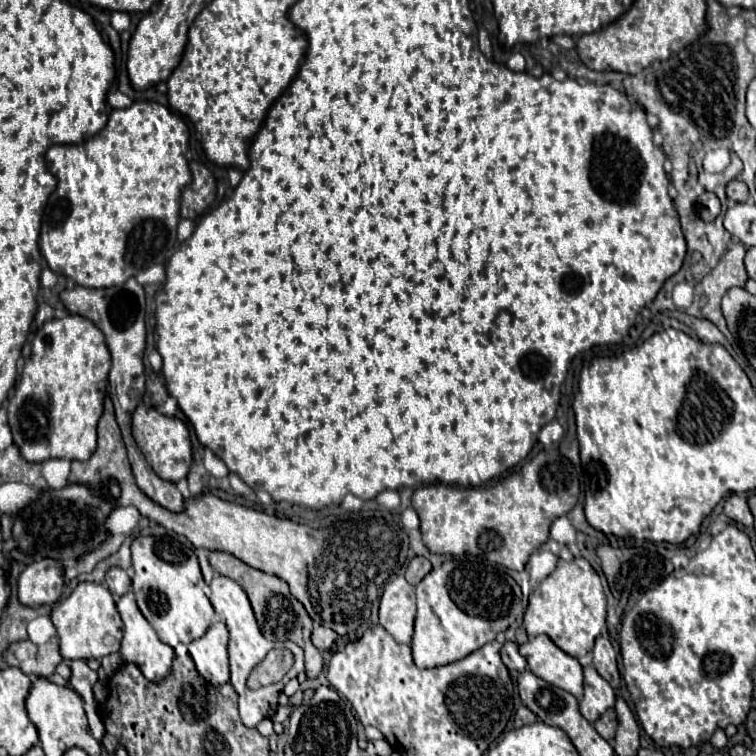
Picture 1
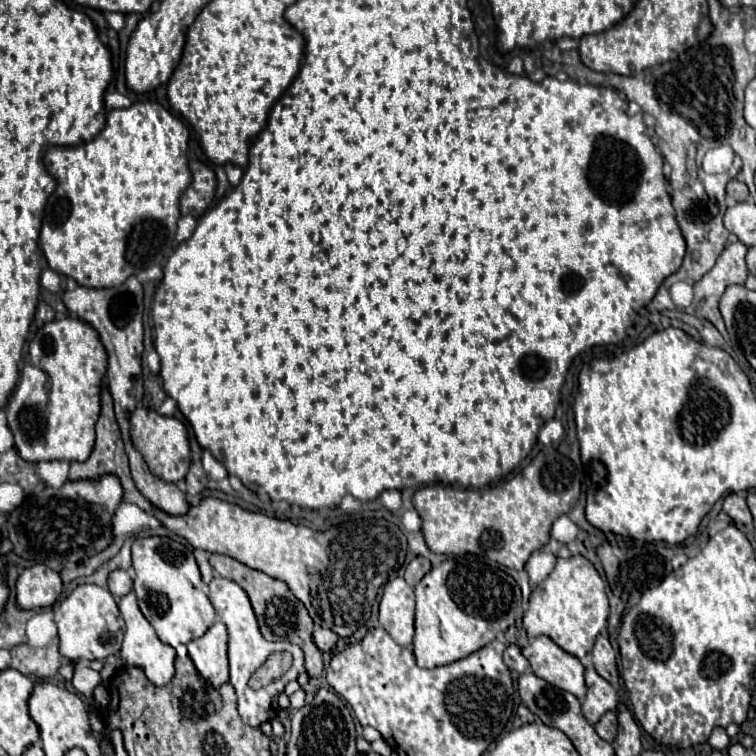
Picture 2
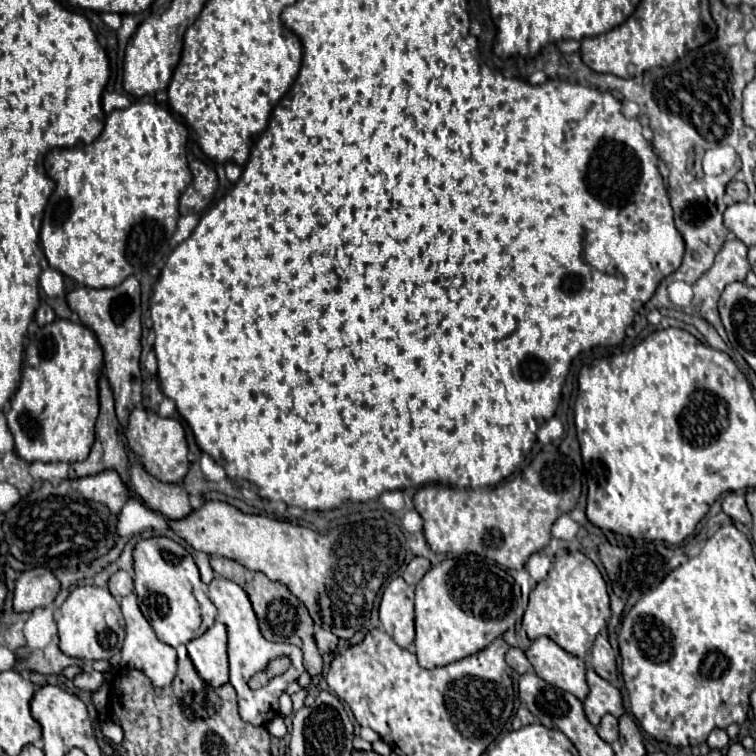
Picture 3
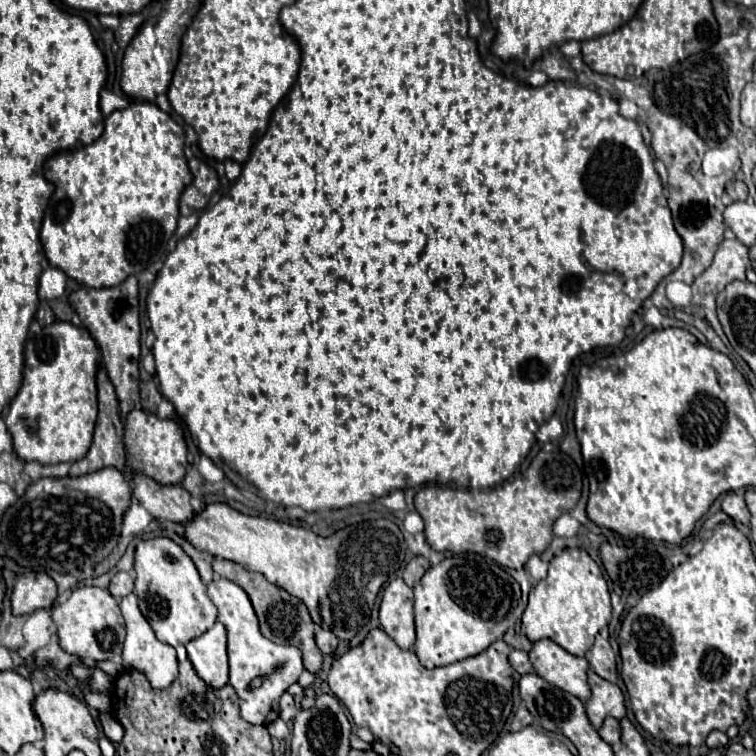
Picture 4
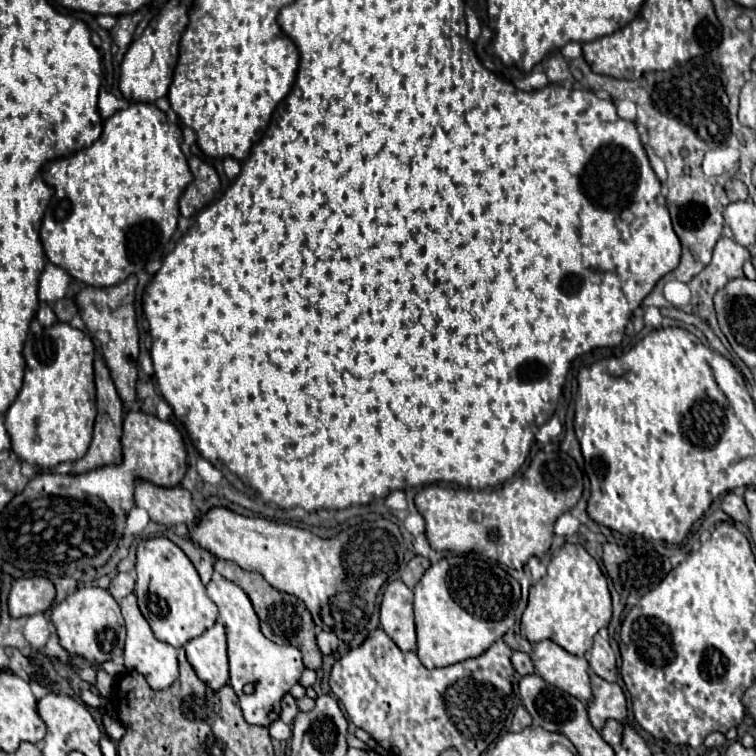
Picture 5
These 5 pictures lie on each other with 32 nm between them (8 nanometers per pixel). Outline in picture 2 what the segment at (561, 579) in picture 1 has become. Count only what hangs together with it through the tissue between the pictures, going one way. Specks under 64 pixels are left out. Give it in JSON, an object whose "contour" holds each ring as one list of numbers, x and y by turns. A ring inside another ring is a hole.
{"contour":[[576,554,570,558,558,558,550,576,532,590,530,604,524,614,524,630,528,632,528,638,544,634,568,654,584,658,592,650,600,630,606,626,608,614,608,596,598,570,590,560]]}

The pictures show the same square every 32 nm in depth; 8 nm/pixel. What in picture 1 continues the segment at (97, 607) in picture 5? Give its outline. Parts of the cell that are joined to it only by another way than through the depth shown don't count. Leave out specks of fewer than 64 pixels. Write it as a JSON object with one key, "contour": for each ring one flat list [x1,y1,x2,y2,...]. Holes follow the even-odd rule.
{"contour":[[80,582,68,598,54,604,52,622,58,630,60,654,64,660,88,660,88,658,100,660,120,650,124,624,116,610,112,594,102,584]]}

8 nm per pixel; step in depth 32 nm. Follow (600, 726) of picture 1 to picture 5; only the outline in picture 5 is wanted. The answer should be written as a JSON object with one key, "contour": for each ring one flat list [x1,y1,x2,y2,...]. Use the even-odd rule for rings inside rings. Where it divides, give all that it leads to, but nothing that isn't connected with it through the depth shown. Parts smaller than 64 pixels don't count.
{"contour":[[608,720,606,726,604,726,604,730,602,730,600,734,602,734,602,738,604,738,610,746,616,746,616,744,620,744,620,740,622,740,624,724,622,724,622,722,616,722,616,720]]}

